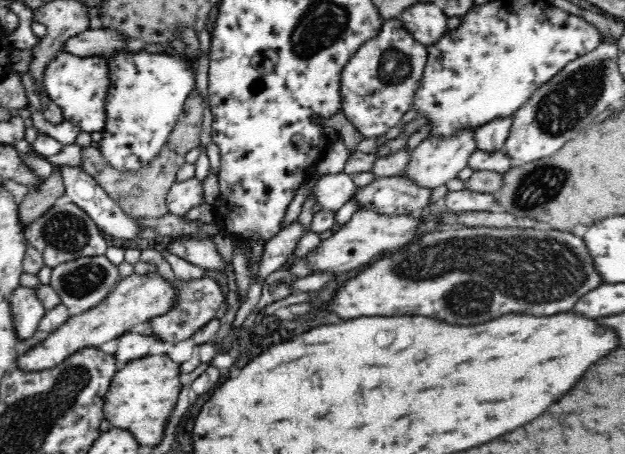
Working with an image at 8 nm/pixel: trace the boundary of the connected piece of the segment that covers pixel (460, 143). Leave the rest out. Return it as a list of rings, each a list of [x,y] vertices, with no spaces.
[[[461,128],[451,136],[429,136],[412,150],[404,176],[412,178],[419,186],[437,188],[449,180],[457,178],[459,172],[468,166],[470,156],[478,149],[477,128]]]

